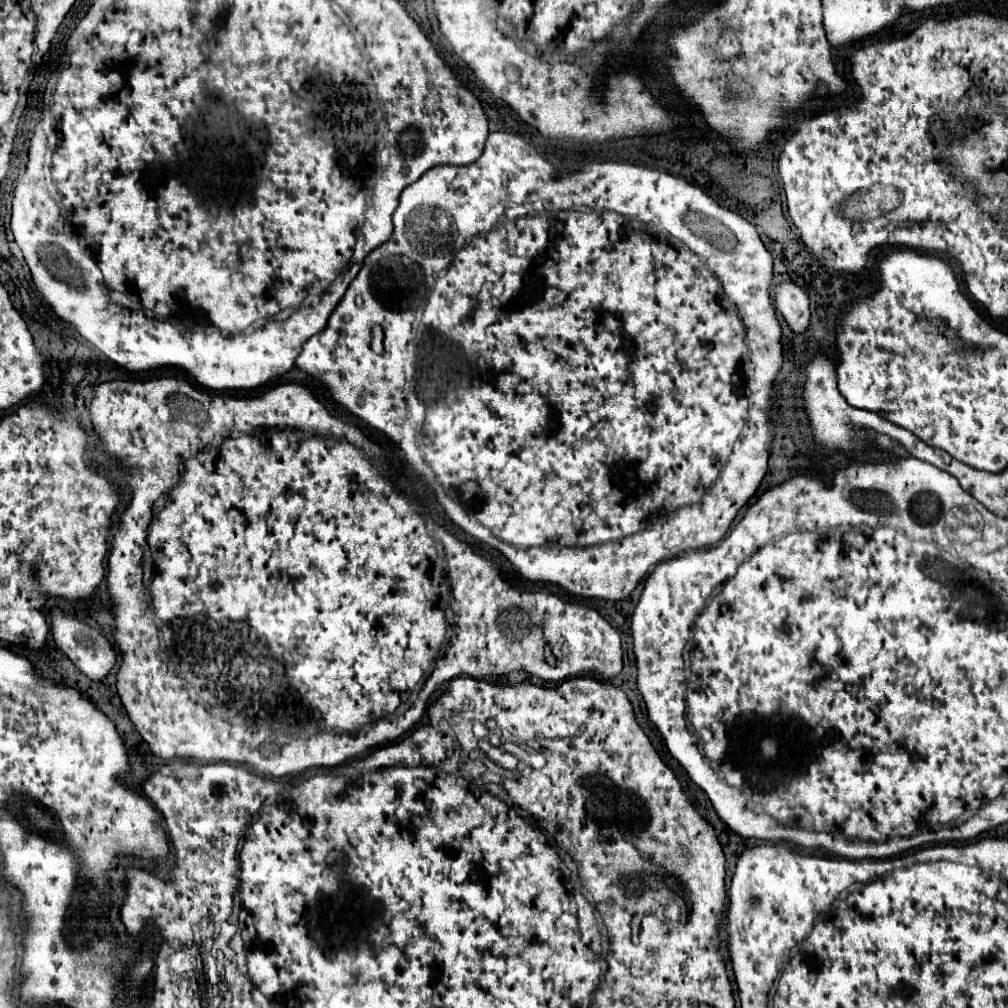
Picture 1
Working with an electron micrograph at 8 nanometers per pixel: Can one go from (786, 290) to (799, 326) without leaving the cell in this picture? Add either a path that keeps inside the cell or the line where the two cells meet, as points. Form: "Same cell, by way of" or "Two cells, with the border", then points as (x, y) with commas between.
Same cell, by way of (790, 312)

